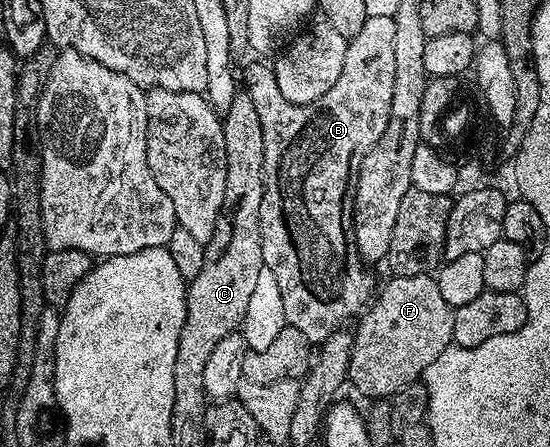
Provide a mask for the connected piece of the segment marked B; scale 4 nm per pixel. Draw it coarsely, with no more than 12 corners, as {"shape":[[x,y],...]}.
{"shape":[[395,23],[305,105],[243,70],[262,123],[264,267],[325,341],[373,300],[352,240],[394,99]]}

